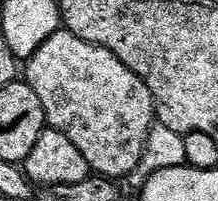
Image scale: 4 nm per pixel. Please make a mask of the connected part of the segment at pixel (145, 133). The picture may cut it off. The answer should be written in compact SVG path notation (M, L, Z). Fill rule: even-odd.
M59 29L31 58L25 62L25 80L33 92L41 99L41 108L45 108L48 127L61 136L66 136L73 148L85 156L96 175L112 180L126 179L141 164L145 144L149 140L151 127L156 125L155 104L145 80L125 68L122 58L113 56L109 48L89 44L69 31Z

